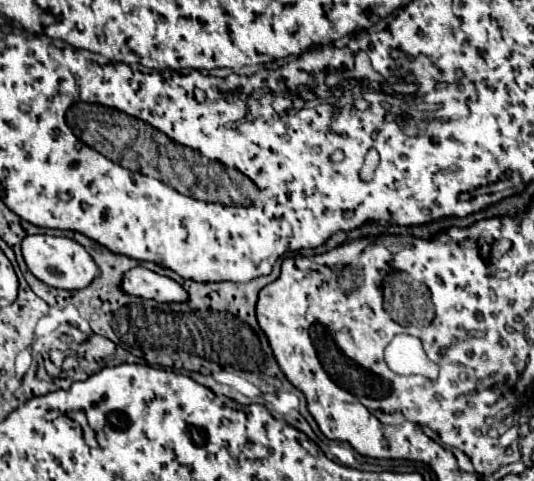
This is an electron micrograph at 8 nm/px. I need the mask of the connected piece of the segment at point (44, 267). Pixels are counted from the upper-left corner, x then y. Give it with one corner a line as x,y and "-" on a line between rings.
42,236
24,238
22,254
24,254
24,260
26,260
30,272
38,280
42,280
42,282
46,282
48,286
54,286
54,288
80,290
80,288
86,288
96,278
96,264
86,250
72,250
72,246
64,248
64,250
62,250
62,246
60,246
60,250
48,250
48,236
44,236
44,238

